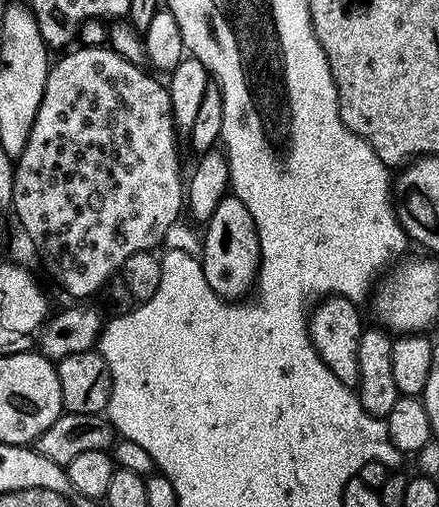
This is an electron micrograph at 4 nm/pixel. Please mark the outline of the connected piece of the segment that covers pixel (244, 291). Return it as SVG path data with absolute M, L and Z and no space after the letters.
M227 194L212 210L212 218L205 221L206 237L202 240L200 259L204 278L208 278L208 286L216 290L216 294L224 300L241 301L251 295L258 279L258 265L262 263L262 251L258 241L256 222L244 206L237 194Z

